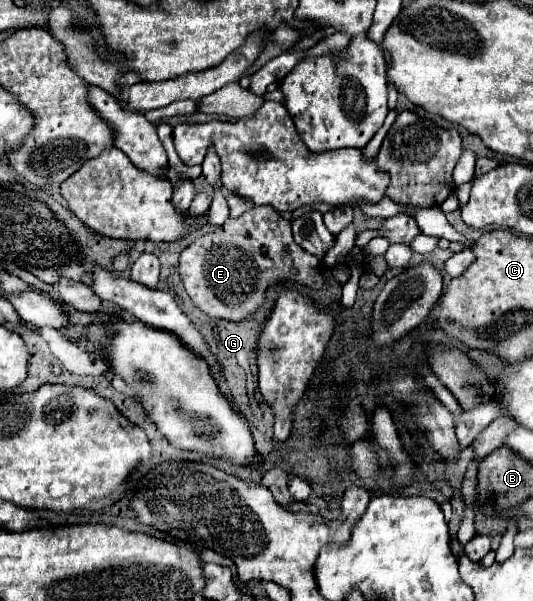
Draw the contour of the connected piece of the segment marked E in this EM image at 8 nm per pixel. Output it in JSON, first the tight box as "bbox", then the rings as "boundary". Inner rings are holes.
{"bbox":[178,204,324,320],"boundary":[[[270,204],[254,206],[240,218],[228,218],[218,230],[196,238],[184,248],[178,272],[192,302],[204,314],[224,320],[242,320],[258,310],[264,300],[264,290],[276,280],[288,278],[312,288],[324,284],[320,276],[320,260],[294,242],[290,222]]]}

